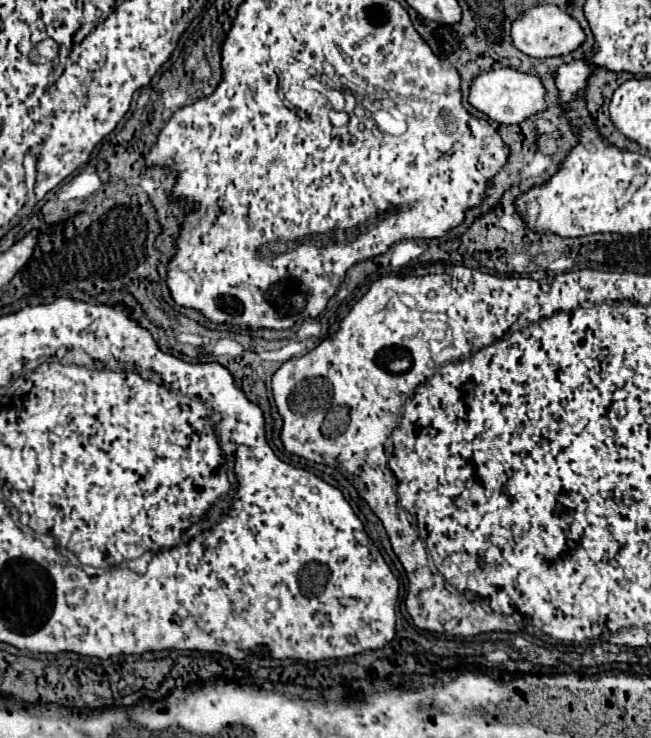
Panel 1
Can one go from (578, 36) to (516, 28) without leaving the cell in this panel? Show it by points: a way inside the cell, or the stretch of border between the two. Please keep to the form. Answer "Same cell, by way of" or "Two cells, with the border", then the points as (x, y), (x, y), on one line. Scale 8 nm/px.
Same cell, by way of (552, 32)

